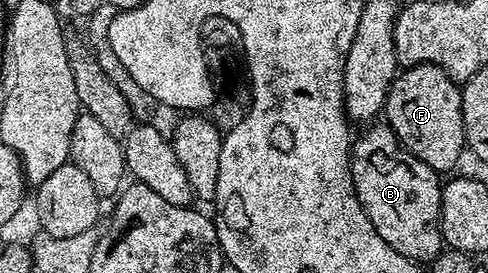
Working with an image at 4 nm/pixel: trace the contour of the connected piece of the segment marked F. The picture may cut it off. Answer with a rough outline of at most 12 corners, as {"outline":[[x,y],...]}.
{"outline":[[438,65],[403,68],[382,115],[437,173],[465,154],[460,87]]}

